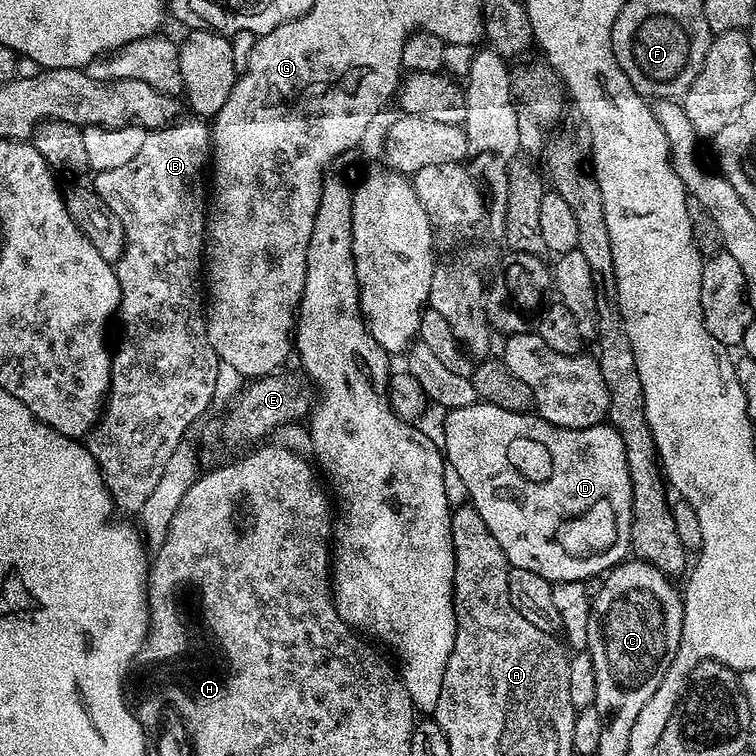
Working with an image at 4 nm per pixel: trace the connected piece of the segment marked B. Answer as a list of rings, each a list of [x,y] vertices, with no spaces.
[[[185,118],[177,119],[175,122],[168,124],[165,128],[151,129],[151,139],[146,142],[142,142],[142,151],[134,157],[131,162],[125,162],[122,166],[117,166],[115,170],[102,170],[95,173],[90,180],[90,186],[98,194],[100,201],[106,205],[118,218],[118,222],[122,222],[122,230],[124,231],[124,252],[121,254],[119,260],[116,261],[114,267],[116,270],[116,277],[118,278],[118,286],[120,287],[120,310],[118,313],[118,324],[120,320],[120,341],[115,341],[114,351],[112,352],[112,381],[108,387],[108,399],[105,400],[103,409],[100,414],[99,420],[96,421],[96,425],[93,426],[91,432],[86,437],[86,443],[90,454],[94,458],[94,462],[100,467],[100,473],[104,479],[104,484],[108,487],[108,492],[112,496],[112,503],[117,509],[120,508],[124,512],[132,512],[132,514],[139,514],[142,510],[142,506],[150,499],[150,494],[158,487],[158,482],[162,479],[163,472],[166,471],[166,462],[170,462],[170,454],[174,454],[176,447],[182,443],[185,443],[186,437],[184,436],[188,432],[188,427],[207,410],[208,407],[214,404],[214,382],[218,382],[218,370],[220,369],[220,359],[218,354],[214,354],[214,346],[210,346],[210,338],[208,337],[208,321],[206,319],[206,296],[202,291],[202,265],[205,263],[204,259],[204,241],[206,239],[206,169],[210,164],[210,153],[212,151],[212,133],[209,125],[205,123],[203,119],[191,118],[192,120],[184,120]]]

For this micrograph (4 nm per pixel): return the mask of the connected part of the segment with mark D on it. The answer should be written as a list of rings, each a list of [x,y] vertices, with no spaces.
[[[477,402],[470,406],[451,409],[444,417],[446,430],[446,460],[458,470],[458,478],[468,484],[468,500],[471,507],[482,514],[482,522],[490,526],[490,534],[500,540],[502,550],[506,554],[509,565],[522,570],[534,570],[534,574],[542,574],[542,578],[553,582],[558,580],[586,580],[591,576],[604,576],[629,555],[632,542],[632,491],[630,490],[630,470],[626,466],[626,446],[622,446],[622,438],[612,425],[601,422],[589,428],[559,428],[546,422],[538,414],[527,412],[511,412],[502,410],[502,406],[494,406]]]

